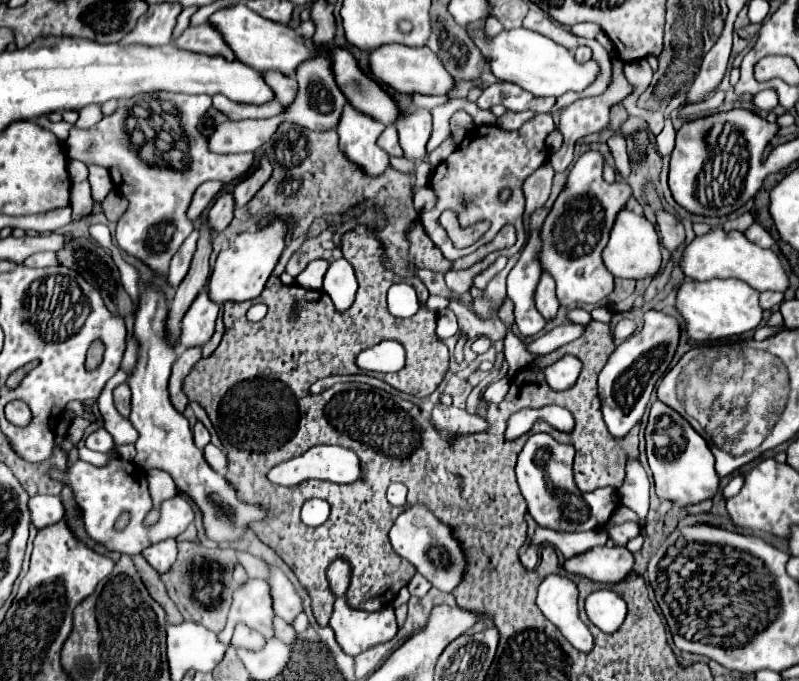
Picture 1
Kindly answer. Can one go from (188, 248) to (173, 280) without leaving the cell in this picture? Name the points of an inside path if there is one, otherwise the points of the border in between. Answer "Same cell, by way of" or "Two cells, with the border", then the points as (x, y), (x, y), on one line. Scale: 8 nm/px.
Same cell, by way of (180, 270)

